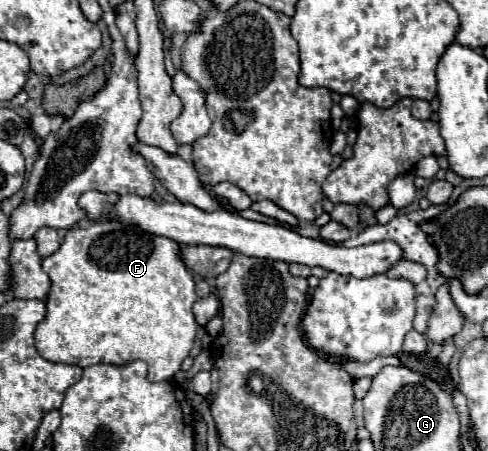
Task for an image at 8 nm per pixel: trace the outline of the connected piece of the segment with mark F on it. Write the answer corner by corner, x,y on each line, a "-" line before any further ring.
115,221
89,223
87,229
77,225
67,231
61,247
43,259
43,269
51,279
51,291
45,301
47,315
35,329
35,349
43,359
79,367
95,363
129,365
141,359
149,365
149,381
171,379
181,369
199,329
191,309
199,297
193,275
181,261
179,245
173,239

